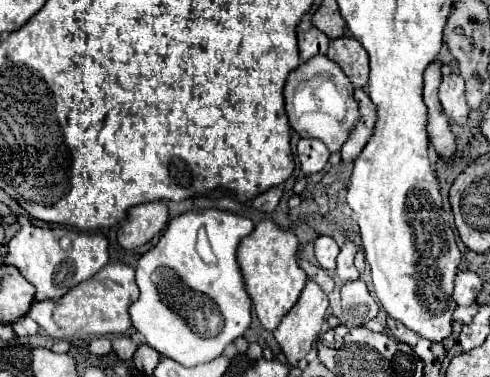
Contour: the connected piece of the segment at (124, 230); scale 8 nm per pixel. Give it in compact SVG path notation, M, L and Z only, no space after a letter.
M148 202L130 210L126 222L118 230L118 244L134 250L150 242L168 222L168 206L164 202Z

